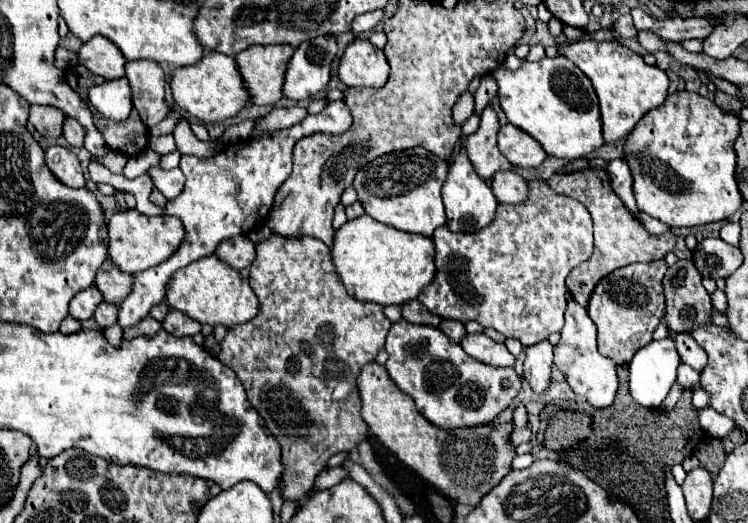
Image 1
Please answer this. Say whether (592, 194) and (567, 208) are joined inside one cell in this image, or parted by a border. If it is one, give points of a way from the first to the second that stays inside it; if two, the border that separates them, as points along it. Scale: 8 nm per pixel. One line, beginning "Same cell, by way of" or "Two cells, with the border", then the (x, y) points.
Two cells, with the border (547, 181), (549, 188), (552, 188), (553, 192), (561, 193), (562, 195), (577, 199), (590, 212), (593, 221), (593, 253), (592, 256), (588, 259)

